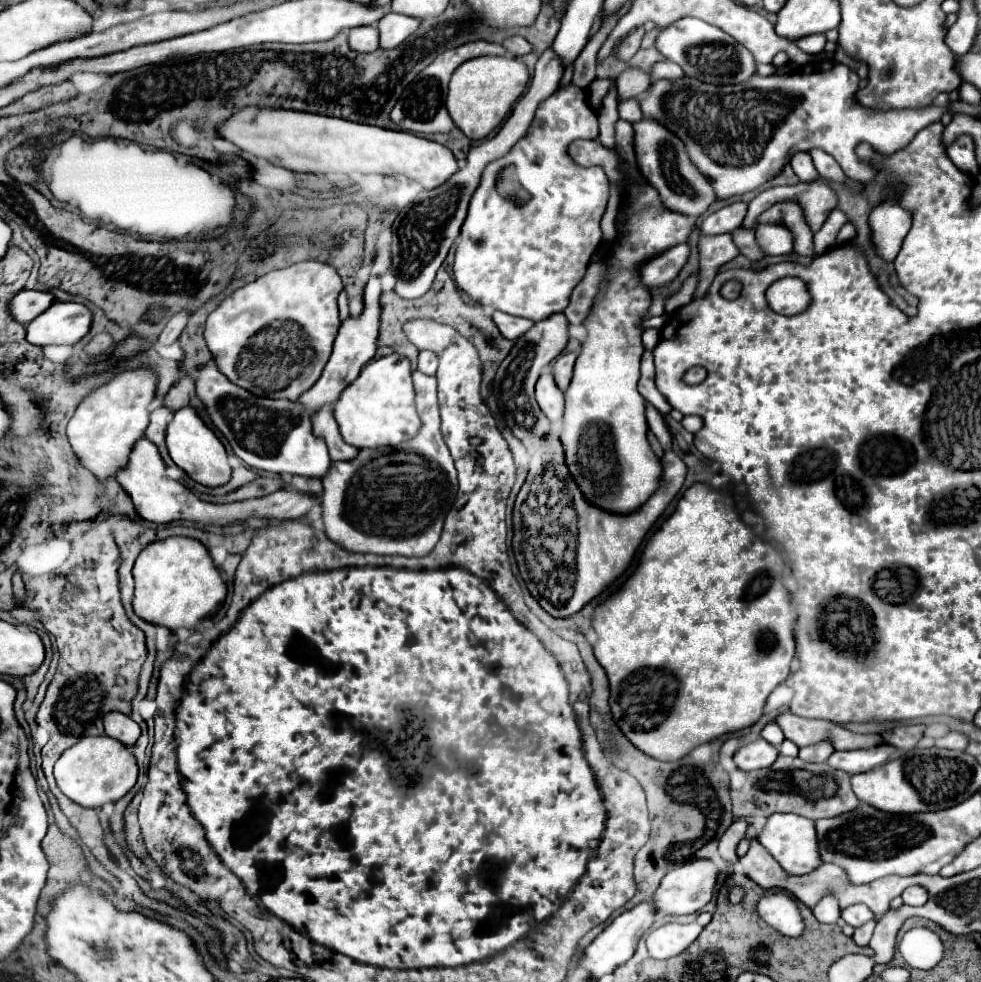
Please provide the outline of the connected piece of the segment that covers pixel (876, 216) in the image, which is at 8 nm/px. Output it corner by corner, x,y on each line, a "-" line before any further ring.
886,201
872,209
868,225
876,255
892,263
902,247
906,233
912,227
912,213
896,203

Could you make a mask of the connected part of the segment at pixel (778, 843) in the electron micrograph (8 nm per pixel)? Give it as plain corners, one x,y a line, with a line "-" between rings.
774,813
768,817
762,833
758,835
760,845
768,849
768,853
790,873
790,875
800,875
812,871
816,865
820,865
818,857
818,841
816,841
816,831
814,831
814,821
804,819
800,815
792,813

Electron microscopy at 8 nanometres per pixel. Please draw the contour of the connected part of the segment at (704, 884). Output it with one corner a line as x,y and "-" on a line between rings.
692,859
676,869
672,869
660,883
660,887
654,893
654,905
660,913
666,915
686,915
696,913
702,909
714,893
714,885
718,881
718,875
722,873
722,867
716,865
712,859

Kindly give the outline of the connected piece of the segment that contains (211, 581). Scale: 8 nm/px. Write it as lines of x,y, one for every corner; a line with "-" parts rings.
166,537
154,541
138,555
134,563
136,593
132,607
142,619
164,625
172,631
176,629
194,629
196,621
208,617
228,593
226,581
220,575
220,569
214,565
210,551
192,537

